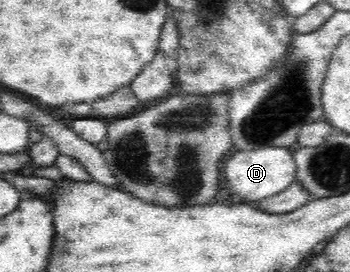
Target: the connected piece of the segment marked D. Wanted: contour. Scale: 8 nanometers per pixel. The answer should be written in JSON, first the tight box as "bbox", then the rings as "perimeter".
{"bbox":[225,146,297,202],"perimeter":[[[268,146],[256,150],[239,150],[233,154],[225,166],[225,174],[234,198],[246,202],[260,201],[291,186],[296,182],[297,173],[293,152],[294,148],[290,147]]]}

